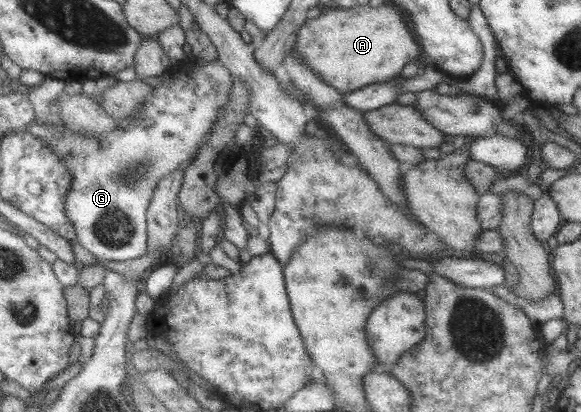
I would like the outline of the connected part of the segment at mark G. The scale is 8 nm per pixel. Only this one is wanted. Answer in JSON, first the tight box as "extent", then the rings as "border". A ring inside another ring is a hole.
{"extent":[29,58,235,260],"border":[[[217,58],[214,61],[210,61],[205,65],[198,64],[195,60],[185,60],[183,63],[175,63],[170,68],[169,76],[172,77],[171,80],[167,82],[163,81],[158,84],[152,95],[147,97],[147,100],[143,103],[143,106],[140,108],[140,111],[136,114],[135,117],[131,117],[128,119],[123,119],[120,121],[120,128],[117,127],[115,130],[108,132],[106,135],[86,135],[79,132],[74,132],[73,130],[58,129],[57,132],[51,127],[44,125],[43,123],[39,123],[38,121],[32,122],[30,124],[29,131],[35,135],[36,138],[39,138],[44,144],[50,146],[53,151],[55,151],[55,155],[59,156],[59,159],[63,161],[65,167],[71,171],[71,175],[73,175],[73,190],[69,192],[67,196],[67,200],[65,200],[65,210],[67,211],[67,217],[69,217],[69,221],[75,225],[77,228],[77,241],[79,241],[83,247],[90,250],[97,258],[103,260],[131,260],[131,258],[139,259],[143,257],[148,252],[148,239],[149,239],[149,228],[148,228],[148,208],[149,205],[153,201],[153,197],[155,197],[155,191],[157,191],[157,187],[159,187],[159,183],[165,179],[165,177],[169,177],[169,175],[173,175],[175,171],[179,171],[179,167],[183,165],[183,163],[187,163],[189,159],[196,159],[196,156],[199,155],[199,151],[204,148],[204,144],[208,142],[210,136],[212,136],[212,132],[214,132],[214,128],[216,128],[216,124],[218,124],[218,120],[224,116],[226,113],[226,106],[228,106],[229,101],[232,100],[232,88],[235,84],[233,73],[231,72],[229,67],[225,66],[225,63]]]}

